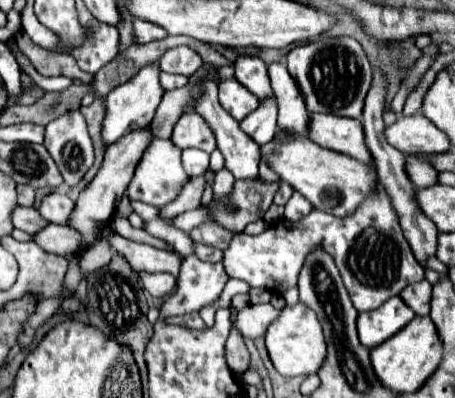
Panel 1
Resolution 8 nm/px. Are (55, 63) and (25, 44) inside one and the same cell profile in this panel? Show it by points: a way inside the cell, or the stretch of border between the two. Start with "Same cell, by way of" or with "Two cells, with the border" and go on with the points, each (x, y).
Same cell, by way of (39, 58)

